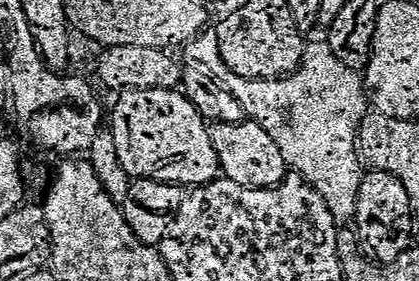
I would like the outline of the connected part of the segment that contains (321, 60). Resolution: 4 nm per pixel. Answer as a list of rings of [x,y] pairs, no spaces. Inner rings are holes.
[[[211,29],[204,30],[194,41],[186,44],[185,51],[191,54],[192,64],[200,63],[210,75],[214,75],[223,86],[229,88],[235,96],[243,103],[244,107],[254,108],[255,91],[259,91],[259,112],[254,112],[254,122],[260,123],[277,141],[283,156],[287,158],[288,164],[298,174],[302,175],[311,186],[316,187],[321,193],[323,200],[329,205],[336,222],[352,220],[355,216],[356,201],[360,193],[361,181],[364,170],[359,152],[358,139],[359,130],[369,113],[367,91],[362,76],[347,66],[335,53],[333,53],[328,42],[320,42],[319,55],[304,54],[300,65],[294,72],[276,79],[253,79],[243,78],[226,67],[221,57],[221,49],[218,47],[218,37]]]

